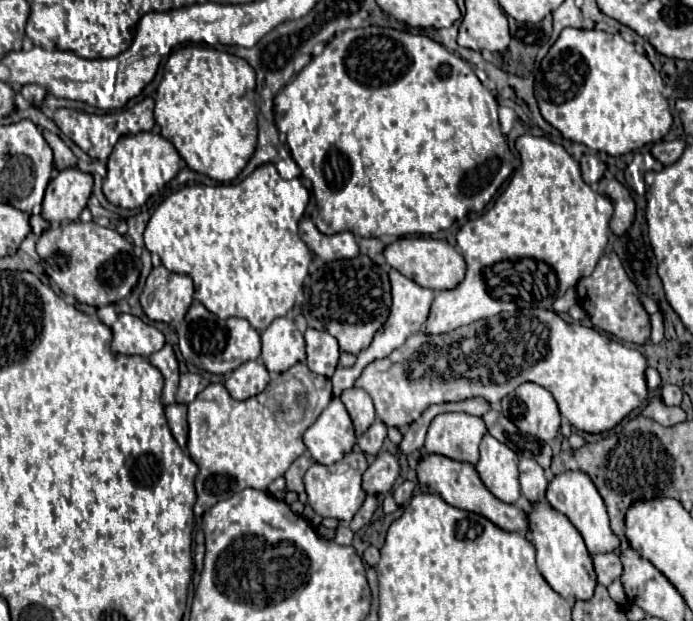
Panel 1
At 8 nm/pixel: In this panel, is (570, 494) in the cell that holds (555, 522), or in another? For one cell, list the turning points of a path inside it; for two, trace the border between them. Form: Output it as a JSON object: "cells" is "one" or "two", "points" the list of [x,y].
{"cells":"two","points":[[547,502],[558,513],[565,515],[570,520],[570,523],[578,529],[586,542],[588,551],[593,556]]}

